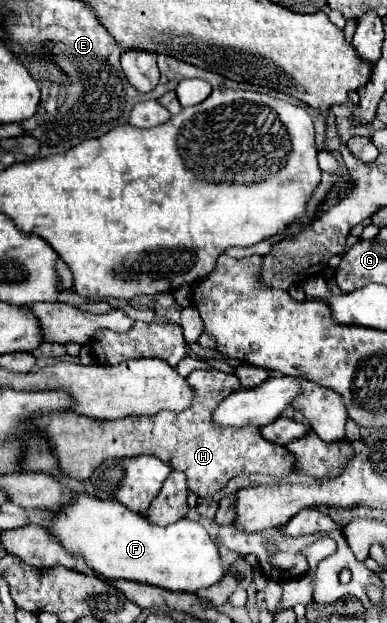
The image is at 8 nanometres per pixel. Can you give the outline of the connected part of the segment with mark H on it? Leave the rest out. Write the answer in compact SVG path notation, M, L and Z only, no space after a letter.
M194 370L188 376L194 388L194 402L184 412L158 412L154 416L128 416L122 420L92 420L76 412L56 412L36 416L34 424L50 440L54 454L58 456L60 470L76 480L86 480L108 458L140 456L152 454L174 470L180 470L188 478L188 490L200 498L214 496L226 486L228 480L240 474L270 474L288 476L296 472L296 458L278 444L264 440L258 426L226 428L212 426L212 410L228 396L240 388L240 380L234 374L224 374L218 370Z

